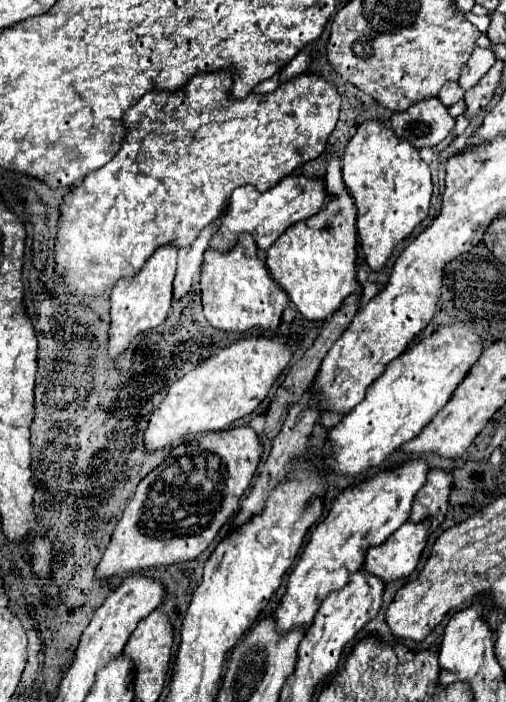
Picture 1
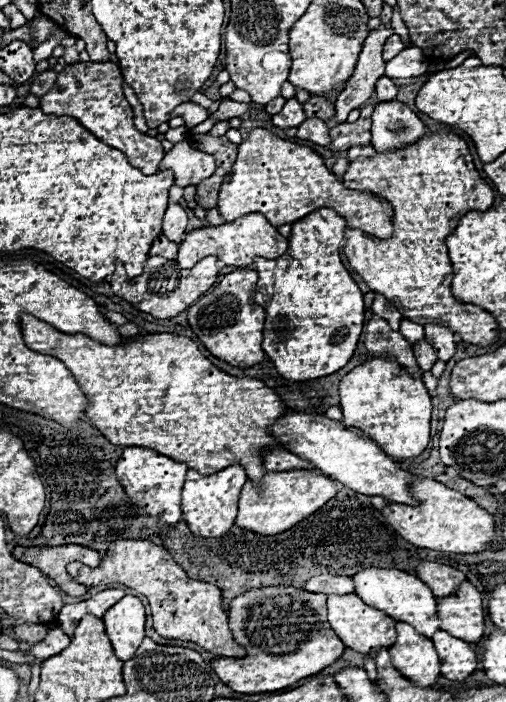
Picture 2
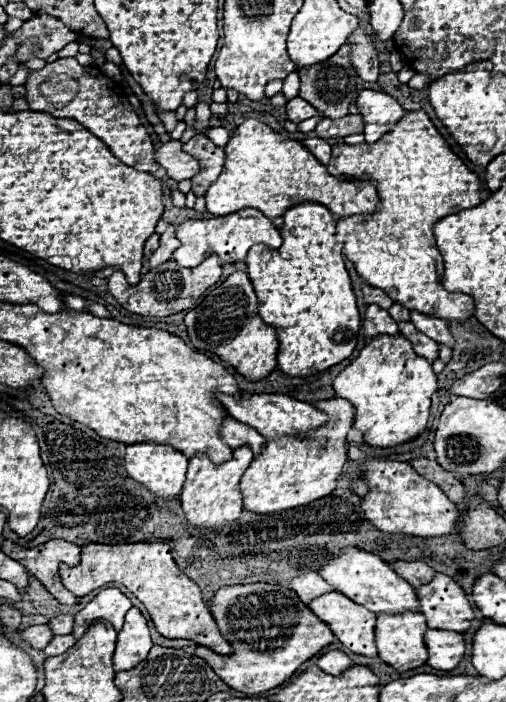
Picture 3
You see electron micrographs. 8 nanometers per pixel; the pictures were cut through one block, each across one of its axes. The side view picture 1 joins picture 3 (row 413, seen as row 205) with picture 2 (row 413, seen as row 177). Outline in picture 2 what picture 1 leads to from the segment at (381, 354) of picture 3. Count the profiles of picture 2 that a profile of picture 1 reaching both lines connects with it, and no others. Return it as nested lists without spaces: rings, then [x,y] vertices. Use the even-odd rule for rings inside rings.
[[[368,360],[360,366],[356,366],[352,372],[348,372],[340,382],[340,408],[344,412],[344,424],[360,428],[366,436],[370,436],[390,458],[414,458],[420,456],[430,440],[430,396],[420,378],[412,378],[408,372],[404,372],[402,366],[396,364],[396,360]]]

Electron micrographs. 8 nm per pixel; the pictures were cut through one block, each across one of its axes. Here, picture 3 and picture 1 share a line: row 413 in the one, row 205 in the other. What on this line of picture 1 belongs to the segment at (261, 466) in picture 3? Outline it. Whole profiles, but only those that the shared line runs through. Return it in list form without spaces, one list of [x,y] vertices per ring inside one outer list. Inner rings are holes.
[[[334,158],[328,164],[326,174],[328,204],[314,216],[292,224],[268,250],[266,266],[272,278],[290,296],[294,308],[310,320],[330,318],[342,306],[350,294],[360,294],[362,284],[356,280],[356,206],[342,182],[340,160]]]

